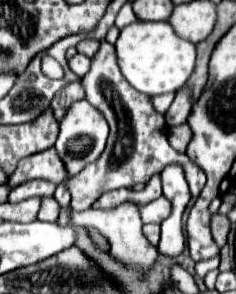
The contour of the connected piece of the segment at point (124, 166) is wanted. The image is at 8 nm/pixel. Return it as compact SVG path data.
M101 41L101 49L91 59L91 69L81 79L81 85L85 89L87 101L105 115L105 119L111 127L111 133L109 133L107 147L101 153L101 157L69 181L71 209L73 211L89 209L99 199L99 195L105 193L105 191L119 189L119 187L131 189L139 183L145 185L153 175L161 173L163 167L171 165L171 163L183 167L191 195L197 197L201 193L201 189L205 185L205 173L185 153L179 153L169 145L165 117L155 111L149 95L137 93L123 79L121 69L117 67L117 55L115 55L113 45L109 45L107 41Z

